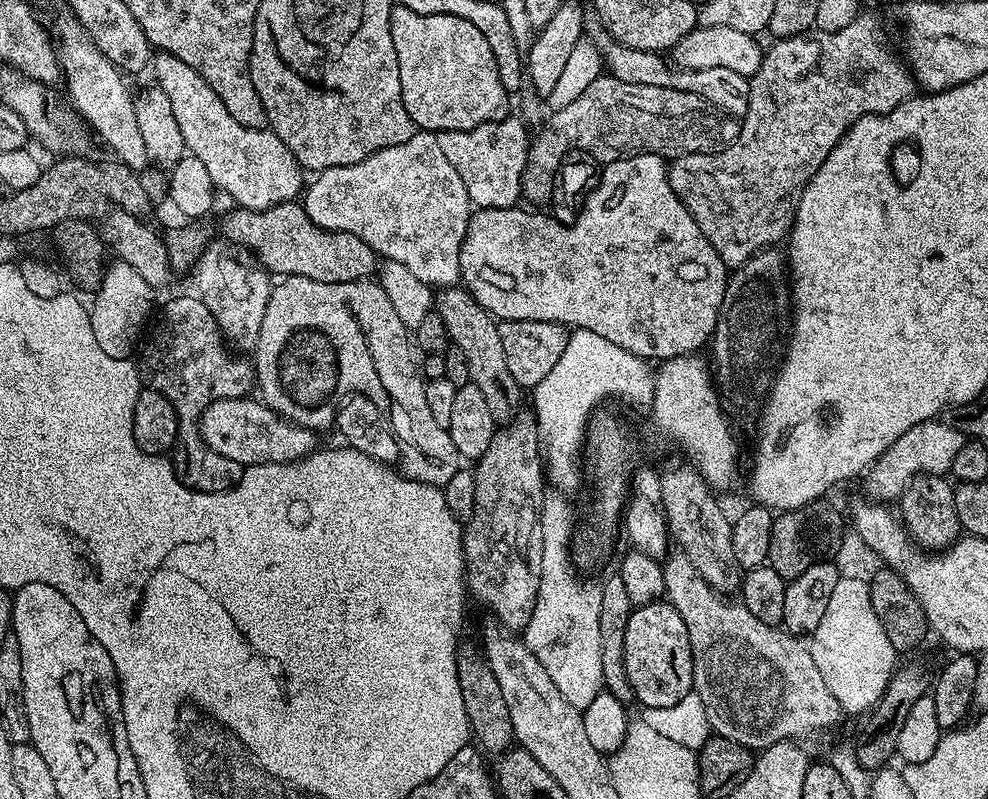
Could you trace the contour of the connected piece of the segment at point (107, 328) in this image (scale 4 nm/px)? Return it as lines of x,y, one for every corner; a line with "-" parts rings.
113,259
105,267
100,291
94,296
96,305
91,305
90,315
94,338
98,338
98,346
102,346
102,351
110,354
110,358
126,360
133,355
132,339
135,338
136,331
143,326
144,319
152,308
152,296
154,290
146,282
146,278
142,278
142,274
134,270
134,266

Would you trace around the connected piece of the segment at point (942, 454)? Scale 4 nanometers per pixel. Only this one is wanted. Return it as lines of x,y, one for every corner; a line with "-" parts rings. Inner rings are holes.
943,419
918,422
918,426
910,426
894,446
890,446
872,463
864,484
873,492
871,495
880,502
899,501
900,495
910,486
910,482
921,474
925,476
944,476
951,473
952,463
958,450
966,443
966,438
954,426
944,423
-
892,500
892,501
888,501

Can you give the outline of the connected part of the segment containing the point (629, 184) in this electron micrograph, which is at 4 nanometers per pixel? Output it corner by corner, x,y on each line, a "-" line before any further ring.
638,154
627,156
603,165
594,187
584,199
584,207
577,211
571,222
561,222
551,215
543,216
543,211
529,210
524,206
515,208
482,208
473,211
468,223
468,233
462,242
460,251
460,278
463,287
467,288
473,298
483,306
497,321
501,320
537,320
538,322
554,322
569,329
581,328
592,330
599,337
630,350
632,354
641,356
649,362
672,360
676,356
690,356
701,351
700,347
707,345
716,331
716,323
720,317
722,298
726,294
729,268
718,258
718,250
710,246
706,234
698,230
698,222
686,210
686,206
674,194
668,181
668,164
665,157
654,154

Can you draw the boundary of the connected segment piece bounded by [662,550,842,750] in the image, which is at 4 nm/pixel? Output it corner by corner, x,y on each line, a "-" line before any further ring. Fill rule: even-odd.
673,551
663,561
662,567
667,603
672,604
674,610
682,614
682,622
686,622
694,662
692,686
702,698
709,726
715,735
732,740
744,748
763,750
783,740
804,742
807,736
824,732
839,722
842,717
840,703
834,694
830,694
826,678
822,678
818,666
814,666
811,647
801,637
793,636
783,627
754,618
743,603
731,604
727,595
714,591
700,577
698,570
694,570
694,562
690,562
684,552

